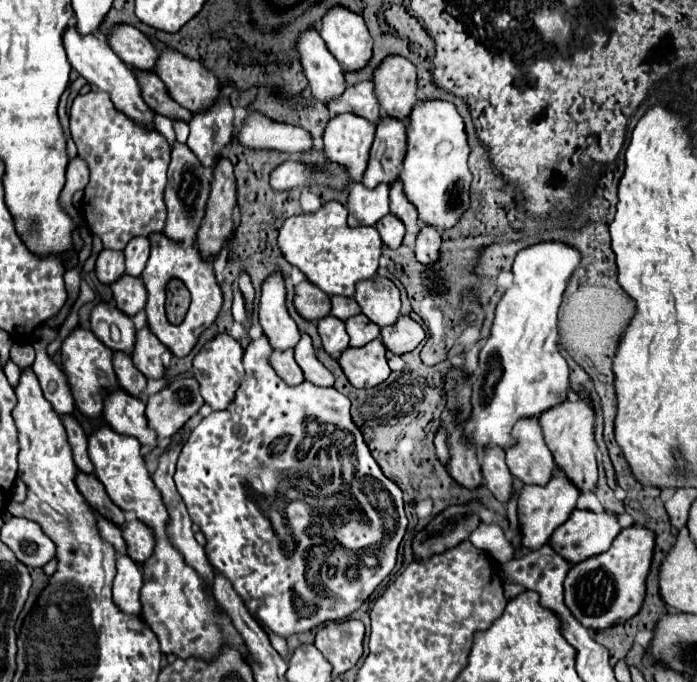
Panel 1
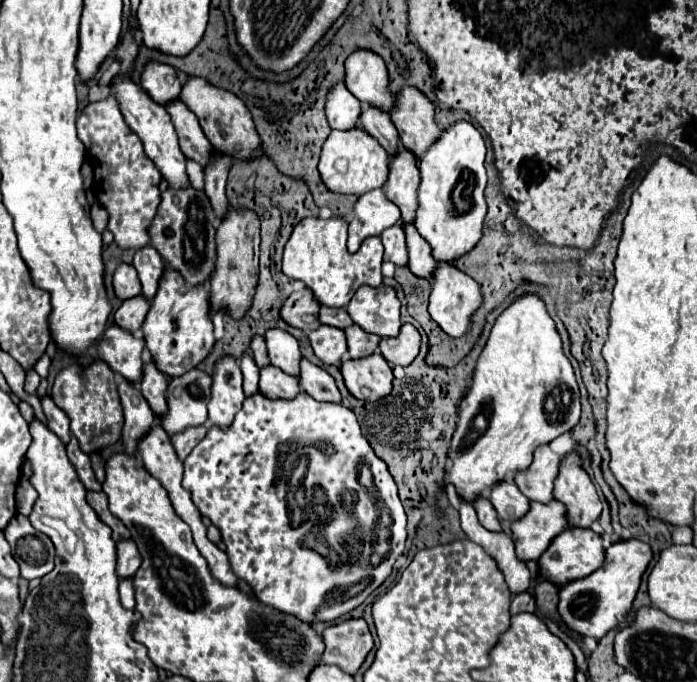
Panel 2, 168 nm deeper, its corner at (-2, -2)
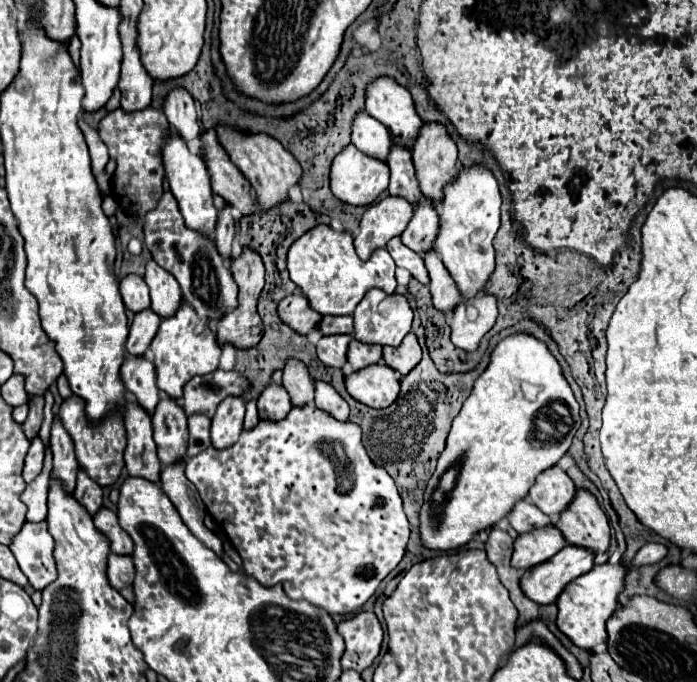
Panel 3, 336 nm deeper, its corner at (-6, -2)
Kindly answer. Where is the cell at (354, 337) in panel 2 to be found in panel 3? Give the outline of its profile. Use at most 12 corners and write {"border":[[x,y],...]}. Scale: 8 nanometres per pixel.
{"border":[[353,338],[347,362],[361,370],[381,360],[381,346]]}

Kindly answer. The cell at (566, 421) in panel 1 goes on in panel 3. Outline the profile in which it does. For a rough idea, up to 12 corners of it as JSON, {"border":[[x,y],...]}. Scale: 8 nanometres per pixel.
{"border":[[579,488],[555,526],[567,544],[609,548],[597,498]]}

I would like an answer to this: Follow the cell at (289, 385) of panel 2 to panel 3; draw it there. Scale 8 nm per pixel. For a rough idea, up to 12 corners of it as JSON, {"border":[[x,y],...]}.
{"border":[[269,382],[257,400],[259,418],[281,420],[291,398],[281,384]]}

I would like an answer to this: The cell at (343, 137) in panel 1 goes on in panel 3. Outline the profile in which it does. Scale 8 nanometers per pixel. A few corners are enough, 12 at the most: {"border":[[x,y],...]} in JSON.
{"border":[[345,146],[331,164],[331,192],[371,204],[389,184],[389,166]]}

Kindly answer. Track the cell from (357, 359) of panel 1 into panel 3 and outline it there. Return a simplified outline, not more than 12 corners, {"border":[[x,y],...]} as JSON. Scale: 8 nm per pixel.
{"border":[[385,362],[345,378],[347,392],[371,408],[399,396],[395,370]]}

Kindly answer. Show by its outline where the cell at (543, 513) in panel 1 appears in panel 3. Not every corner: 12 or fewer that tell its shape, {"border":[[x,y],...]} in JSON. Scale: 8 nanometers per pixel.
{"border":[[553,524],[519,534],[511,566],[523,570],[555,556],[567,542]]}

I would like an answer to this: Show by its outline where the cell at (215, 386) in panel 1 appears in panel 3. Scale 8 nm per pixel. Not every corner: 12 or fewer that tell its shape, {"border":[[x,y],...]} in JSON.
{"border":[[225,398],[211,418],[211,444],[227,448],[243,430],[245,400]]}

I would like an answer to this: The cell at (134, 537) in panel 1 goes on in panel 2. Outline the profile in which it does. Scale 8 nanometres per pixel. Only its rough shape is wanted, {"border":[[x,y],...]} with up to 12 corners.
{"border":[[133,542],[117,544],[117,576],[131,578],[141,566]]}

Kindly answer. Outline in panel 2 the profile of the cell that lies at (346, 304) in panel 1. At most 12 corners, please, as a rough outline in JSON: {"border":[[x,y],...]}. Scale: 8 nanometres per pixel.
{"border":[[321,308],[319,322],[349,328],[353,320],[345,308]]}

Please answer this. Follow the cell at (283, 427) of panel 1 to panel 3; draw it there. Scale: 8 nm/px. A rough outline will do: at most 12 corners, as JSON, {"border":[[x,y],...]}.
{"border":[[315,404],[187,460],[263,586],[357,612],[409,522]]}

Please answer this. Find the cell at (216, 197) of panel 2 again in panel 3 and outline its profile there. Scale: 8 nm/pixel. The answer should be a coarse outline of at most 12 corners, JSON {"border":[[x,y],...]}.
{"border":[[231,206],[217,214],[215,244],[221,256],[229,258],[235,220]]}

